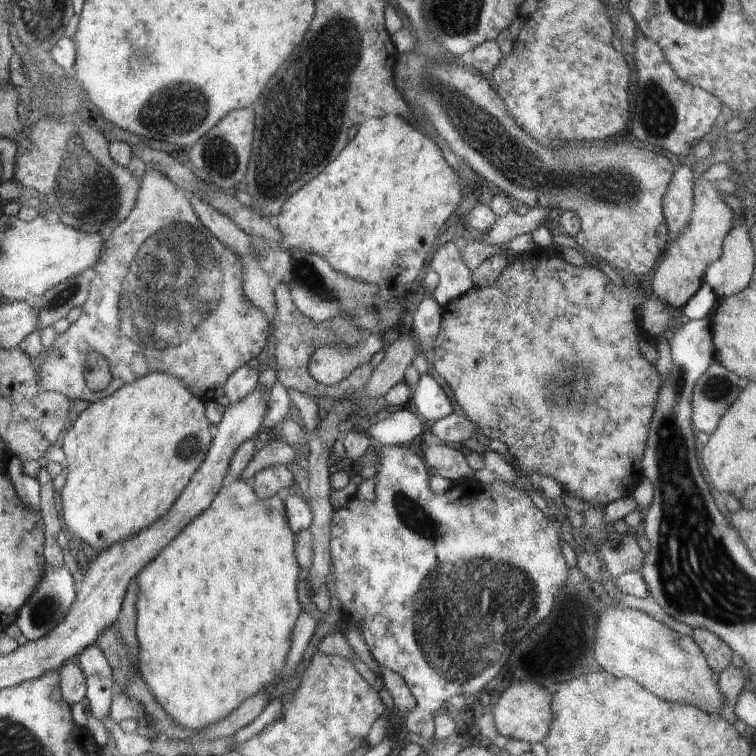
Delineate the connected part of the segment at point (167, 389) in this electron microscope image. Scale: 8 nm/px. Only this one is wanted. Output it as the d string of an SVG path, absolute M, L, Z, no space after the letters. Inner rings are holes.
M153 372L140 378L140 380L134 380L132 384L125 384L122 388L118 388L116 392L112 393L112 396L104 398L104 400L98 400L98 402L90 403L88 408L81 414L73 417L73 421L70 423L68 432L65 432L64 439L62 440L62 450L68 458L68 478L64 482L64 488L62 488L62 510L64 512L64 522L70 534L73 537L78 538L83 546L91 546L97 552L102 554L104 548L112 546L114 542L124 542L124 538L140 532L144 526L152 524L156 518L162 518L168 508L172 506L172 502L180 496L180 492L186 488L186 484L190 482L192 474L198 470L198 467L204 462L204 458L210 448L210 444L213 440L214 430L211 429L211 423L206 418L205 401L197 396L194 396L182 380L178 380L176 376L172 374L166 374L166 372Z

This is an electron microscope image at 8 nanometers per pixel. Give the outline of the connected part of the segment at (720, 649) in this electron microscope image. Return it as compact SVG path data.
M696 628L693 629L692 637L699 650L706 656L708 666L716 676L730 666L733 651L713 632L705 628Z

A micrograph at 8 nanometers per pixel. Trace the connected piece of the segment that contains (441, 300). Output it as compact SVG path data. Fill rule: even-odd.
M460 239L448 241L437 248L431 261L431 270L439 278L432 296L442 308L450 300L464 296L475 285L470 270L462 260L460 247Z

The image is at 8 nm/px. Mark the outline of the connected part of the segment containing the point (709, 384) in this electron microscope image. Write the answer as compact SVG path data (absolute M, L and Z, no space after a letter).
M714 360L694 385L691 425L696 432L712 434L722 415L734 404L741 388L737 374Z

